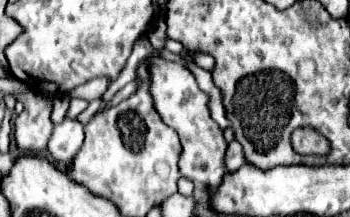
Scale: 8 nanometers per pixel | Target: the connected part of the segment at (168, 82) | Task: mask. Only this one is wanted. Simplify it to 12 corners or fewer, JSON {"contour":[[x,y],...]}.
{"contour":[[148,30],[150,93],[182,142],[180,174],[216,190],[226,140],[190,70],[163,59]]}

